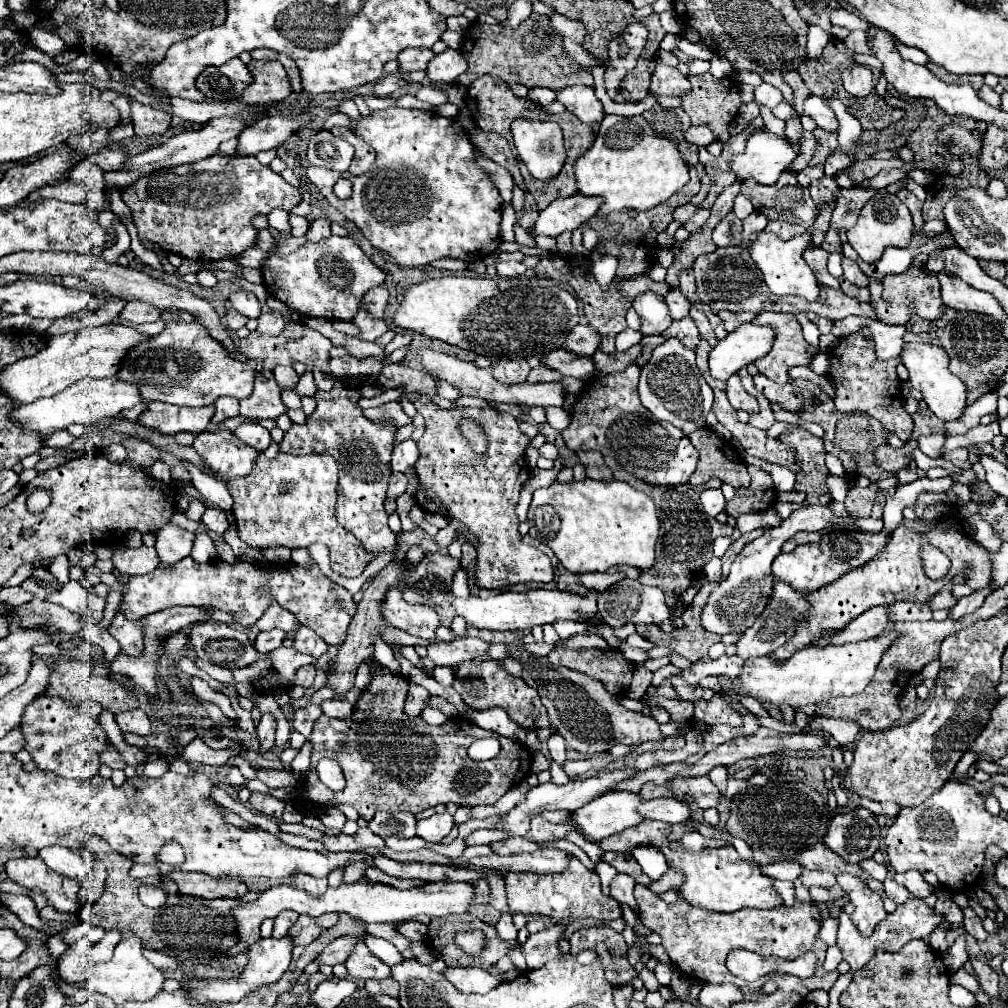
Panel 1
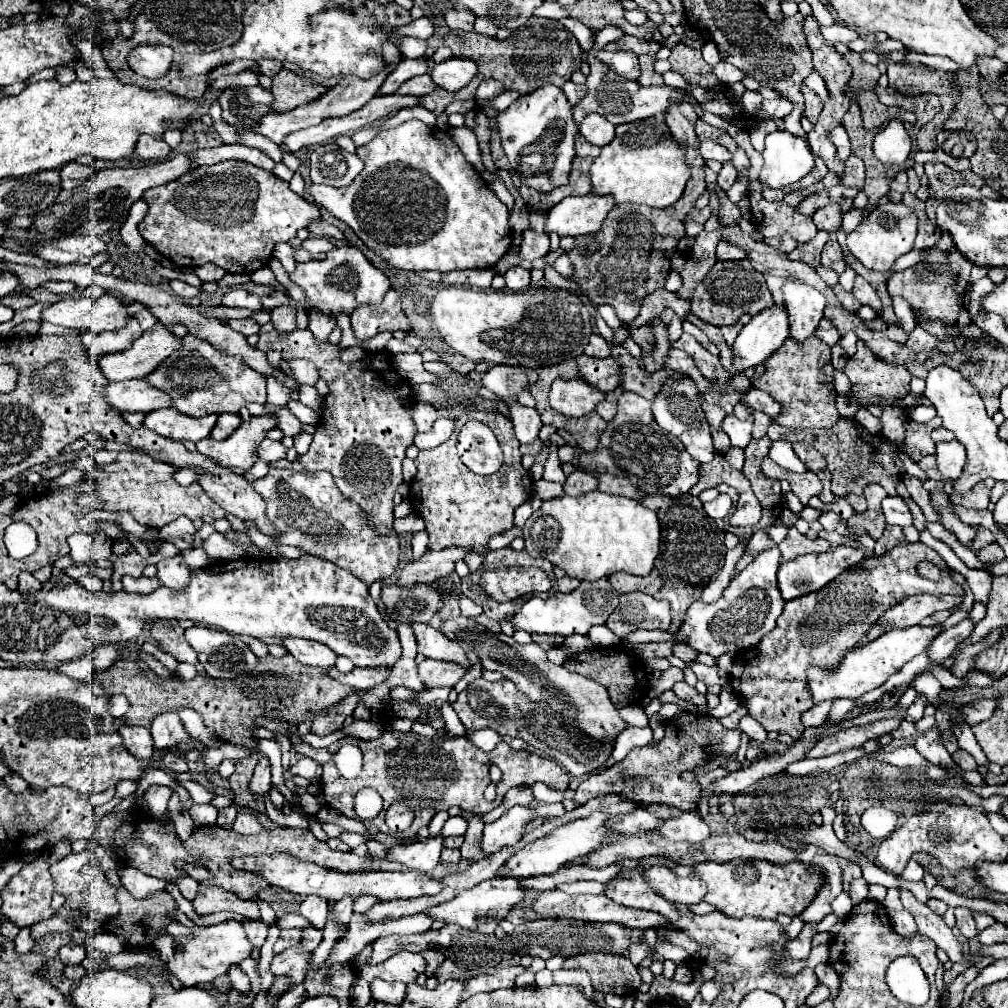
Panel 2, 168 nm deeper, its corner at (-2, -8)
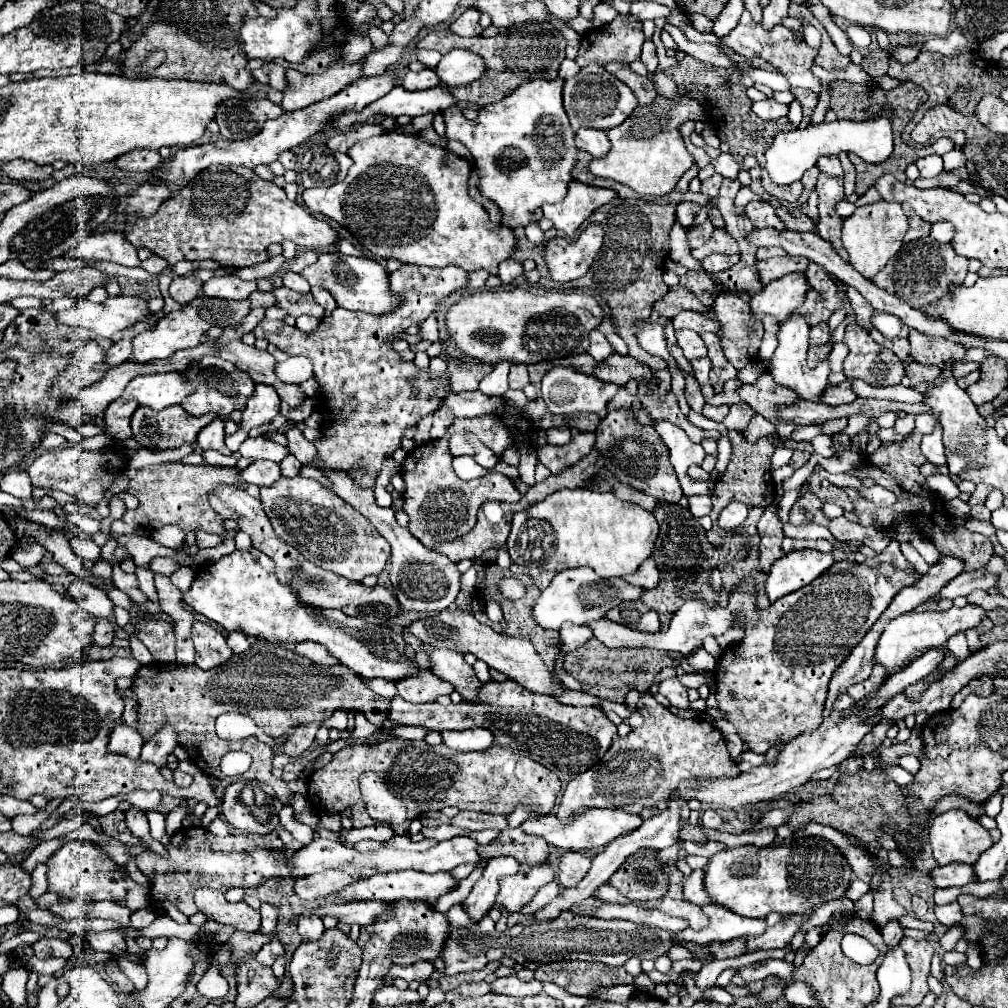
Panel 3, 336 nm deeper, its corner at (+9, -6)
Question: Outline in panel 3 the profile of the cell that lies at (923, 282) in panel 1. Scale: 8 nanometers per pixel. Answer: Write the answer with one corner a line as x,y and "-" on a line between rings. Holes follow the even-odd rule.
922,237
910,243
904,243
902,249
886,263
886,267
872,279
880,289
898,295
898,299
906,301
910,307
920,309
938,301
946,295
950,283
962,283
968,273
968,259
956,255
950,243
936,243
930,237

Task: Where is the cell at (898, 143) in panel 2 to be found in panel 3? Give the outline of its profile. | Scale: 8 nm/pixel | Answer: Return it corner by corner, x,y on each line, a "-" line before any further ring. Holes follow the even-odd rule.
886,117
866,121
832,121
832,123
810,123
806,129
782,131
774,137
766,149
766,171
776,185
790,185
798,181
806,169
814,167
822,155
854,153
866,163
882,163
892,155
892,125

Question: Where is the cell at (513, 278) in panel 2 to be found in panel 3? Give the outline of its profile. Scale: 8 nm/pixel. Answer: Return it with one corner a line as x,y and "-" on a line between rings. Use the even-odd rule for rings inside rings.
506,259
500,263
500,273
498,277
502,279
504,285
508,285
510,281
514,281
518,275
522,275
524,269
522,269
522,263
520,261
514,261
514,259

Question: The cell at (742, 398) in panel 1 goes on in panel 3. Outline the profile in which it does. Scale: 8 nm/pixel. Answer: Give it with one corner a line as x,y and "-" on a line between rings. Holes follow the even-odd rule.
754,415
752,421
750,421
750,425
748,425
748,429
746,429
746,433
744,433
744,437
748,441
758,441
758,439
774,435
774,433
776,433
776,425
774,423
770,423
768,419
764,419
762,415

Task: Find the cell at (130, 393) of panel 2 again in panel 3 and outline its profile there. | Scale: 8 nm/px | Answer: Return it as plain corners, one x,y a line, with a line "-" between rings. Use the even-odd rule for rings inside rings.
158,373
132,379
122,397
136,397
140,405
160,411
182,403
190,393
194,393
194,387
180,373

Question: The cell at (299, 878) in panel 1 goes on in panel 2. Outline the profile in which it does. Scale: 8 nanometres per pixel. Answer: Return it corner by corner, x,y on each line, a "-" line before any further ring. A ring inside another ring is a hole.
309,895
309,897
301,903
299,913
301,913
305,919
309,919
313,927
323,929
323,927
325,927
325,921
327,921
327,901
325,901
323,897

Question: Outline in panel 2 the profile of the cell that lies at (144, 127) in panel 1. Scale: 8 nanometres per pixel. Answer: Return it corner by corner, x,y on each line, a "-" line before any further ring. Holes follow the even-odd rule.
141,135
137,141
137,147
135,147
135,153
141,159
163,159
169,155
169,151
171,149
163,139
155,139
149,135

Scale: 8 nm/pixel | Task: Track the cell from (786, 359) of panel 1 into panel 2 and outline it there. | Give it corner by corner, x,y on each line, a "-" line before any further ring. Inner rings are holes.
809,337
805,341
787,339
783,347
773,353
773,357
755,369
755,377
751,379
753,387
767,391
773,399
777,399
783,409
779,415
779,423
787,429
799,427
833,427
839,419
835,407
835,389
833,389
833,369
823,369
831,363
831,347
819,341
817,337

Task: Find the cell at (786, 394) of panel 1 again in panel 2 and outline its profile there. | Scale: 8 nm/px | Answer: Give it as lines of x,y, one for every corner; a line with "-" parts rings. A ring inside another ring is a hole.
749,389
747,395
745,395
745,401
747,401
753,409
763,411
763,413
767,413
769,417
775,417
775,409
779,407
779,403
777,403
769,393
765,393
765,391
761,391
761,389

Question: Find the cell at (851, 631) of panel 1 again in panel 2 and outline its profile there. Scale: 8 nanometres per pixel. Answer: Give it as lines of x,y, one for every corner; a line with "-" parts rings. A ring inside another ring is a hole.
917,595
907,597
895,607
889,607
877,621
877,625
883,627
883,631
891,629
907,629
911,625
919,625
921,619
929,617
935,611
951,609
959,605
963,597
929,597
929,595

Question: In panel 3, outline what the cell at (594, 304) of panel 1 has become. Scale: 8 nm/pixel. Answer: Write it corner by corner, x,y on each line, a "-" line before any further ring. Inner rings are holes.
676,285
672,287
662,299
654,303
654,311
658,315
664,315
668,319
674,319
680,311
696,311
696,313
706,313
706,307
698,301
698,297
692,295
690,289

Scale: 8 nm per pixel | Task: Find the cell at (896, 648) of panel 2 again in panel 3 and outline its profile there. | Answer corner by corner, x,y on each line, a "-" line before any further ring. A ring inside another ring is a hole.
968,603
966,607
950,607
946,611
926,611
926,613
906,613
900,615
896,619
892,619
888,623
888,627
884,629
878,647
876,647
876,661
882,663
886,667
886,671
890,673
894,667
902,667
908,659
916,657
914,653
928,649
928,647
940,647
944,645
952,635
962,633
966,629
972,629
976,625
980,625
980,621
986,617
986,611
980,605
972,605

